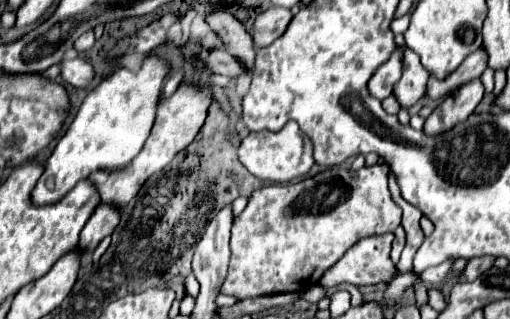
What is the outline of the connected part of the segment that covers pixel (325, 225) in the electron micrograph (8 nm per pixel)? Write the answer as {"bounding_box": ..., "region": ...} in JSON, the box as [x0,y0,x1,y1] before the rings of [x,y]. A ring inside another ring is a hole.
{"bounding_box":[222,164,402,302],"region":[[[374,164],[362,170],[346,170],[340,166],[326,168],[312,178],[304,178],[296,184],[286,186],[266,186],[256,190],[248,198],[248,206],[240,216],[236,216],[230,238],[230,268],[222,284],[222,294],[234,296],[238,302],[256,296],[270,296],[282,292],[306,292],[316,286],[322,274],[334,266],[354,242],[372,236],[394,232],[400,226],[402,210],[392,200],[388,190],[388,166]]]}

